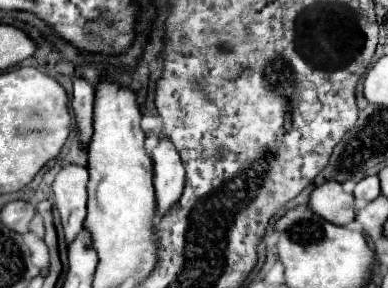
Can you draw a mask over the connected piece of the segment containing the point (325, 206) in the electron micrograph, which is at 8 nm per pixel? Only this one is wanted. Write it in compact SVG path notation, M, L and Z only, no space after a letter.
M325 181L315 187L309 197L309 209L315 215L331 221L333 225L349 225L355 219L355 203L353 195L345 193L341 183Z

